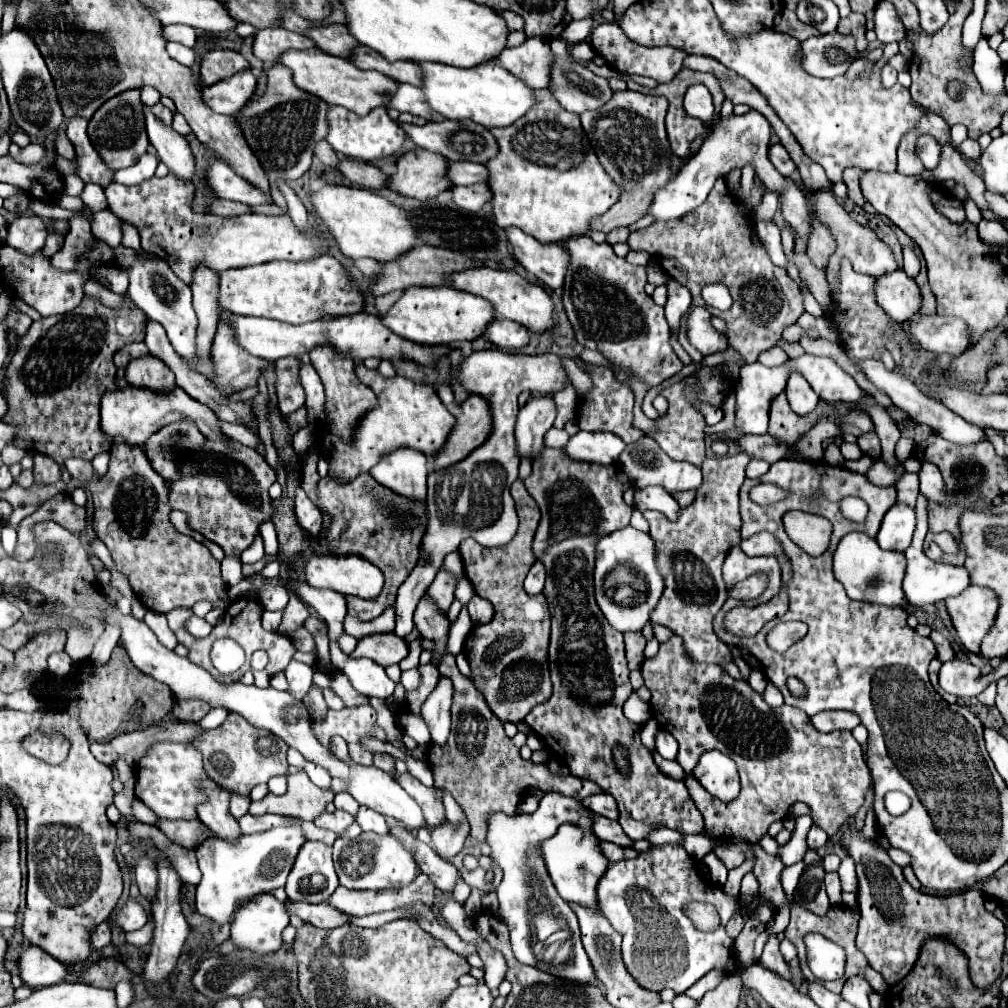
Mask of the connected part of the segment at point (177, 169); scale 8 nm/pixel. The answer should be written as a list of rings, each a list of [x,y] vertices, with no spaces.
[[[144,108],[144,110],[146,110],[146,132],[160,160],[182,182],[194,180],[196,162],[188,140],[178,132],[174,132],[170,126],[164,126],[158,118],[154,118],[154,114],[150,114],[150,108]]]

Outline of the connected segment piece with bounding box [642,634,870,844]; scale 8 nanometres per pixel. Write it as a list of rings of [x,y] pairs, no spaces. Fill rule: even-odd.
[[[676,634],[668,642],[660,644],[658,654],[652,660],[646,660],[642,670],[644,670],[644,684],[652,692],[650,704],[652,704],[654,718],[658,720],[660,728],[668,730],[678,740],[680,750],[676,762],[686,772],[684,782],[689,794],[697,808],[704,814],[706,832],[712,834],[714,838],[758,844],[758,840],[762,838],[762,834],[768,830],[772,822],[786,818],[788,806],[792,806],[794,802],[804,802],[812,810],[814,824],[826,830],[828,836],[834,836],[844,824],[848,824],[856,816],[858,808],[864,804],[864,796],[870,788],[870,770],[864,762],[862,748],[854,740],[852,732],[834,730],[822,734],[814,730],[810,718],[802,710],[796,710],[786,704],[782,708],[770,708],[764,702],[764,698],[748,686],[746,680],[734,680],[716,664],[700,664],[688,658],[684,650],[684,642]],[[708,750],[722,750],[724,754],[730,754],[732,760],[738,764],[742,790],[738,798],[734,798],[732,802],[723,802],[713,797],[692,776],[698,758]],[[784,752],[788,758],[780,762],[778,756],[782,756]]]

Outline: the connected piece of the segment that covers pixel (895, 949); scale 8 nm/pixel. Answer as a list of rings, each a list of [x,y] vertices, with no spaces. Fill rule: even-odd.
[[[844,830],[838,844],[856,864],[860,926],[856,946],[868,958],[868,964],[880,972],[888,986],[900,982],[914,966],[922,942],[932,934],[950,938],[970,960],[970,976],[976,986],[984,988],[1000,976],[1000,960],[1004,952],[1004,924],[984,908],[984,894],[970,888],[960,894],[930,896],[914,890],[898,864],[890,860],[876,838],[866,838],[860,830]]]

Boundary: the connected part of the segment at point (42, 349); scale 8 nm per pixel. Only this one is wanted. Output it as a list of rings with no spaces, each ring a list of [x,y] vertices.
[[[124,294],[124,304],[116,310],[104,306],[98,296],[84,296],[72,312],[32,322],[28,334],[20,338],[20,344],[6,370],[4,396],[10,408],[4,416],[4,422],[16,426],[18,430],[18,436],[12,444],[24,450],[42,452],[44,456],[54,458],[56,464],[64,464],[70,456],[92,460],[96,454],[108,452],[112,438],[100,430],[100,398],[104,392],[116,388],[116,370],[112,370],[112,356],[128,342],[142,342],[146,322],[148,316],[130,302],[128,294]]]

